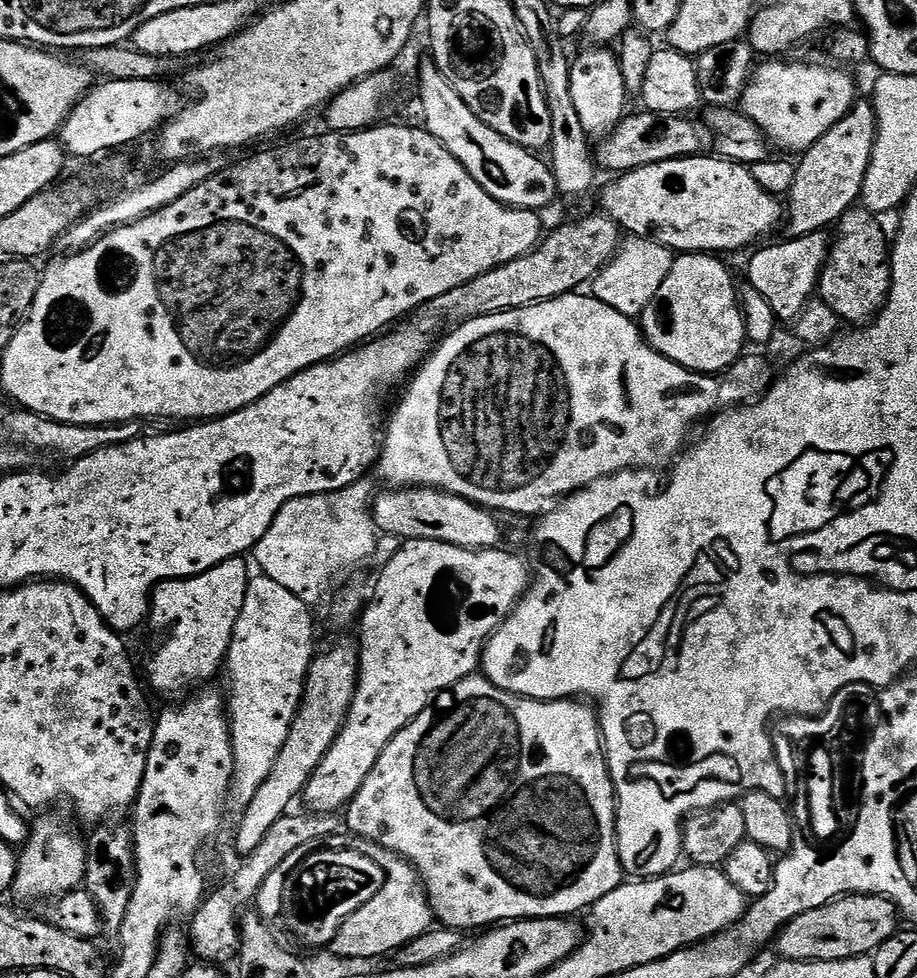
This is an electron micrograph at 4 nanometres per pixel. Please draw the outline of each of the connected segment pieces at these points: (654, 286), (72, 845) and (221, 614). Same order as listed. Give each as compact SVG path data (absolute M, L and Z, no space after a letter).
M628 238L621 243L611 262L591 281L590 292L597 300L614 306L618 314L639 317L645 306L658 294L664 281L666 249L663 244L647 238Z
M44 816L37 824L31 825L28 842L18 856L15 895L24 900L36 900L39 896L59 898L83 885L88 849L85 841L71 836L71 832L71 826L56 816Z
M235 556L211 567L200 575L185 579L163 580L156 585L150 597L150 624L158 630L166 631L166 638L148 662L148 678L154 689L164 694L187 693L195 682L210 679L223 667L227 659L234 626L242 612L247 586L251 580L245 557Z

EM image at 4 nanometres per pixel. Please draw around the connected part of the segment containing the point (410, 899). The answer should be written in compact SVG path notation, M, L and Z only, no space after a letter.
M362 838L357 843L358 852L379 864L388 865L387 880L378 894L374 894L373 898L368 899L356 912L349 913L347 919L337 927L331 945L340 948L340 953L344 957L385 957L389 955L388 952L399 951L406 942L429 931L434 922L434 913L423 880L404 857L392 859L391 852L380 846L377 841Z

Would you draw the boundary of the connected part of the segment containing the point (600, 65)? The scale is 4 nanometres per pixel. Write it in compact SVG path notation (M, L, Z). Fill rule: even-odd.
M590 46L577 60L571 61L572 73L570 74L570 98L574 98L574 107L578 110L578 118L582 122L582 126L593 137L600 138L612 131L626 115L624 103L630 99L628 87L624 84L622 78L622 70L620 69L620 61L615 51L609 50L604 46Z

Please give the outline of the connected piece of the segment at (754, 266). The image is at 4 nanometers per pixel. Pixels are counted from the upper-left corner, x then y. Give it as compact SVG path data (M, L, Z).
M827 231L791 237L772 246L760 249L748 264L749 287L769 302L775 316L781 322L793 323L805 304L817 293L821 270L827 264L832 238Z

